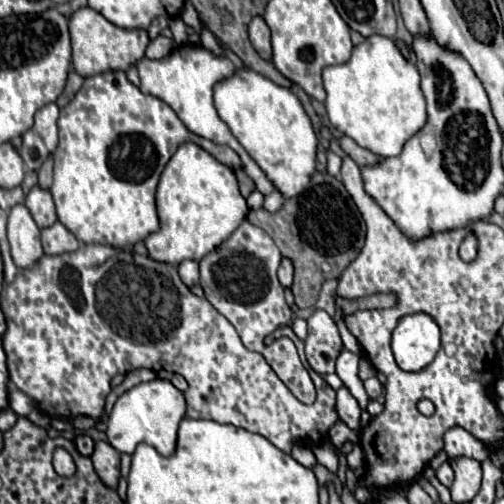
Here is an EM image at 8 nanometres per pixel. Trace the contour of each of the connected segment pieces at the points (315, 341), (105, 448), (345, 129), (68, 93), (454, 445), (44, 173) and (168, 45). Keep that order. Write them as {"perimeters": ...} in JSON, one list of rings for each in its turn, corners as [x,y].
{"perimeters":[[[[317,309],[307,319],[307,325],[309,335],[305,339],[305,355],[311,369],[321,377],[335,373],[335,361],[343,349],[343,341],[333,317],[327,311]]],[[[97,441],[95,451],[91,455],[91,461],[95,465],[99,479],[105,485],[115,489],[117,479],[119,479],[119,451],[115,451],[107,441]]],[[[371,35],[363,43],[353,47],[351,59],[341,65],[331,65],[323,69],[325,79],[325,107],[331,125],[341,131],[343,135],[351,137],[357,145],[381,155],[381,157],[395,157],[401,153],[405,141],[409,141],[427,121],[425,111],[425,97],[421,93],[421,77],[415,65],[411,65],[395,47],[389,37]]],[[[71,71],[69,77],[67,77],[67,85],[65,85],[65,89],[63,89],[63,95],[65,95],[67,99],[73,99],[73,95],[81,89],[81,85],[83,85],[83,77],[77,75],[75,71]]],[[[453,427],[445,433],[443,449],[447,451],[449,459],[473,457],[477,461],[485,461],[489,457],[489,449],[485,447],[485,443],[481,443],[479,439],[473,439],[473,435],[469,435],[469,431],[465,431],[463,427]]],[[[49,155],[49,159],[41,165],[39,185],[41,185],[43,189],[49,189],[49,187],[51,187],[51,179],[53,179],[53,155]]],[[[157,35],[157,37],[151,39],[151,43],[147,45],[145,55],[147,55],[149,59],[161,59],[161,57],[169,55],[169,51],[173,51],[173,47],[175,47],[173,39],[163,37],[163,35]]]]}

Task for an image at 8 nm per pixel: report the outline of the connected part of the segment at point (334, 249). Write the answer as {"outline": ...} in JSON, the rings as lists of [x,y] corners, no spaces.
{"outline":[[[319,171],[313,173],[309,187],[299,197],[287,199],[277,213],[269,213],[263,207],[249,209],[247,221],[267,231],[275,241],[275,245],[281,249],[283,257],[293,259],[295,281],[291,285],[291,291],[299,307],[315,305],[323,283],[323,265],[325,265],[325,279],[339,277],[343,269],[351,263],[351,259],[357,257],[357,253],[365,243],[365,223],[351,195],[345,191],[339,179]]]}

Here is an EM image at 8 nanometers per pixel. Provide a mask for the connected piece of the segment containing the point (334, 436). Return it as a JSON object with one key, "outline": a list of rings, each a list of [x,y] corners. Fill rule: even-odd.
{"outline":[[[337,421],[331,429],[329,429],[329,437],[333,441],[335,447],[343,447],[347,441],[357,443],[359,441],[359,431],[357,429],[349,429],[345,423]]]}

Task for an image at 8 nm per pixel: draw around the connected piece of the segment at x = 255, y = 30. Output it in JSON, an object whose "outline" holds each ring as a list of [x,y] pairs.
{"outline":[[[255,17],[249,23],[249,39],[255,47],[255,51],[263,57],[263,59],[271,59],[271,31],[265,23],[263,17]]]}

